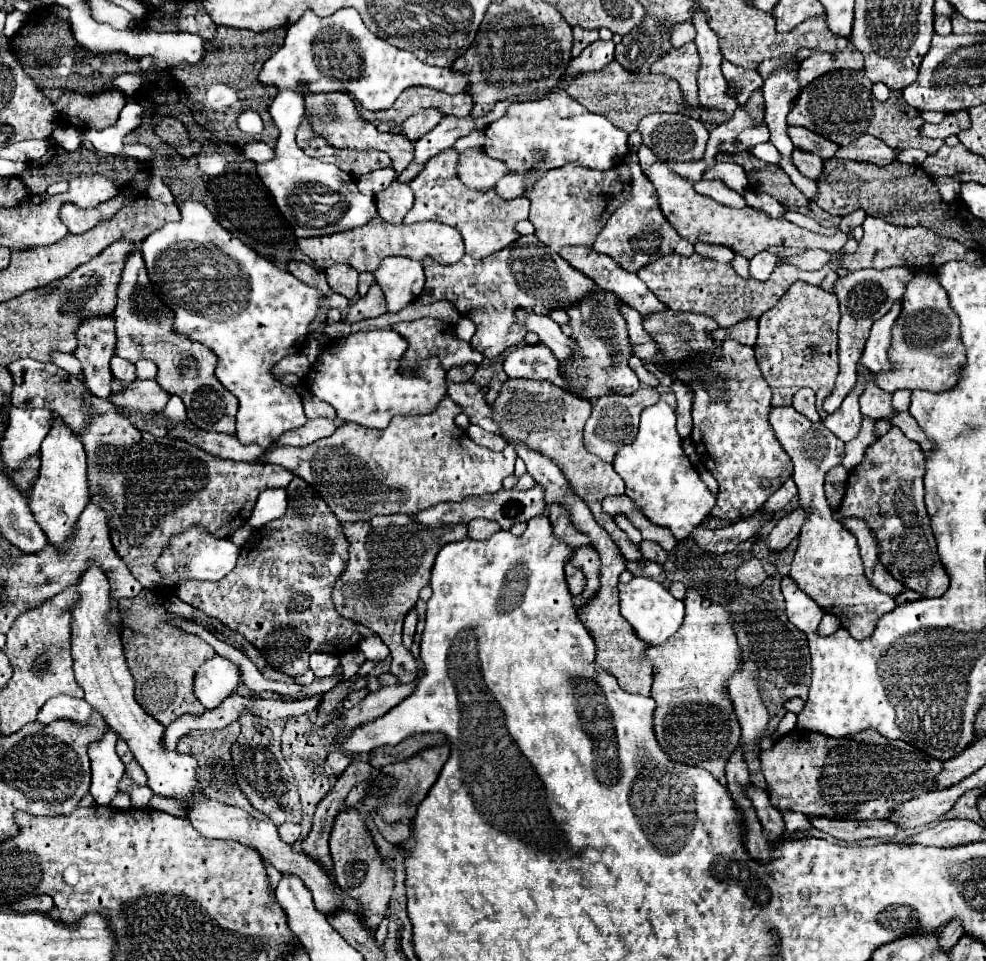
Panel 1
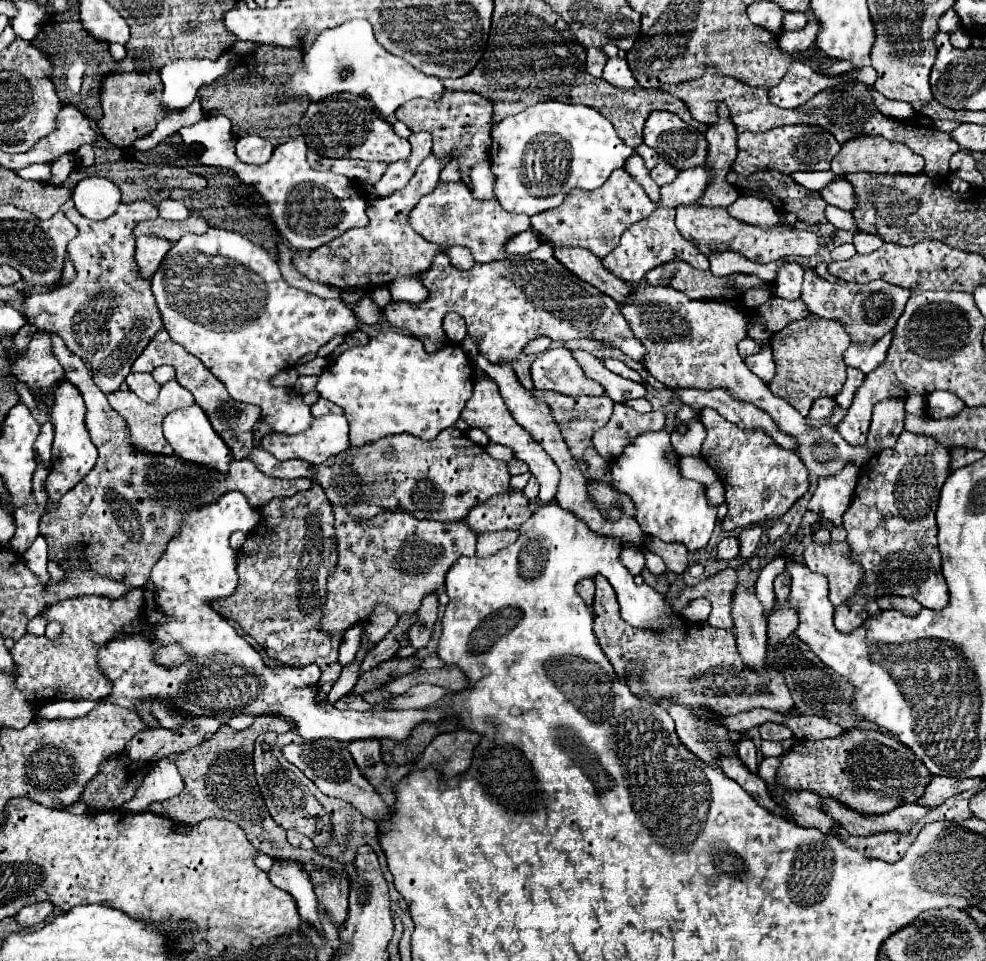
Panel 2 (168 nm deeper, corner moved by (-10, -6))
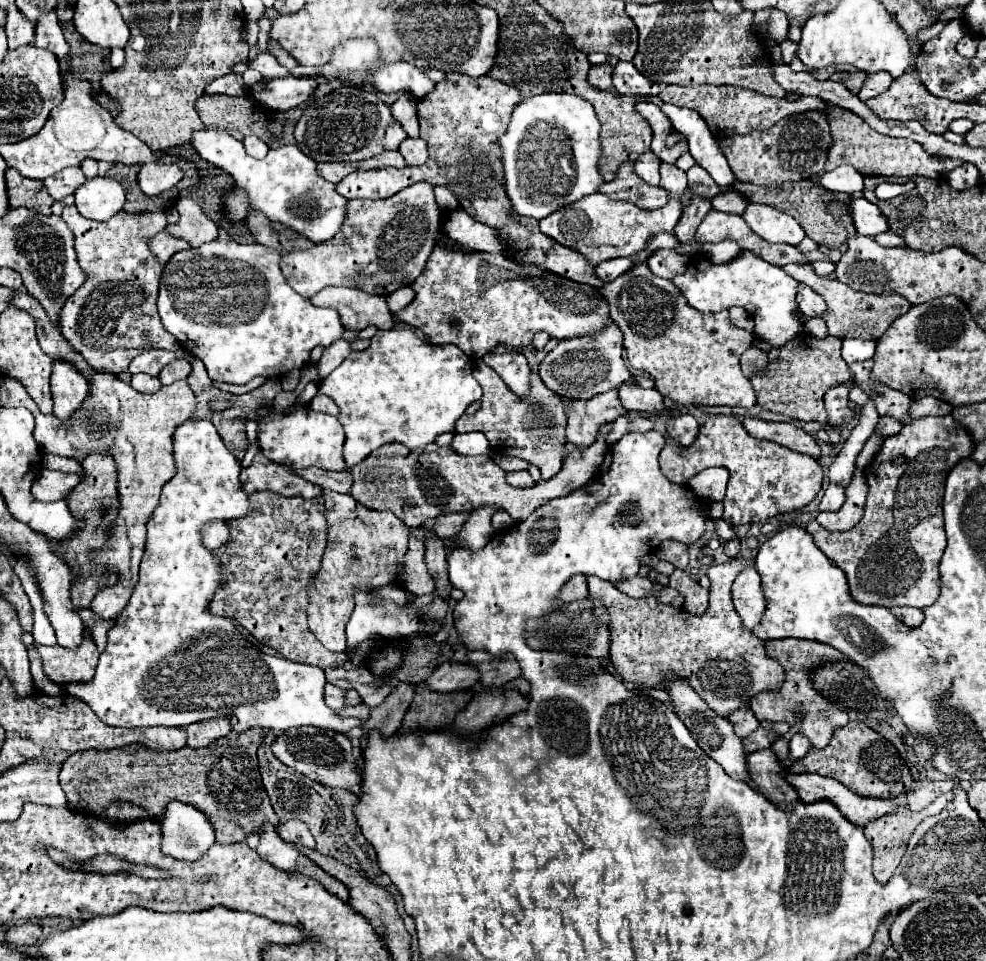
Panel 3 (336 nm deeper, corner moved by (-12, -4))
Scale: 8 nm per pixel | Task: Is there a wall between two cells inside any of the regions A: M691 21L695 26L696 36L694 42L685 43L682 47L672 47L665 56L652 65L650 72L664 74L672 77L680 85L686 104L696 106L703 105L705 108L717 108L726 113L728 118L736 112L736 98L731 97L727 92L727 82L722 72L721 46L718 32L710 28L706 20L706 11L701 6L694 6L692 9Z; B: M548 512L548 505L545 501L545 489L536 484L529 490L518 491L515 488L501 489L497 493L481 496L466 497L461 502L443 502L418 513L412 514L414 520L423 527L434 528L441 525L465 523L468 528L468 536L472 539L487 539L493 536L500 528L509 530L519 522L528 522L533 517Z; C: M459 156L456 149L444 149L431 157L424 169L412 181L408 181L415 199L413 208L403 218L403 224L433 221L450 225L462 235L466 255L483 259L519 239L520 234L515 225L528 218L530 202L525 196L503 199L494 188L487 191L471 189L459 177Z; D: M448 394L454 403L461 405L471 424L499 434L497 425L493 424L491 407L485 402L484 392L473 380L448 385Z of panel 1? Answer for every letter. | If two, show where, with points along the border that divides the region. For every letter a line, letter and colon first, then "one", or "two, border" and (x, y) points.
A: two, border (694, 42), (699, 58), (699, 66), (696, 73), (699, 103)
B: two, border (465, 523), (472, 518), (481, 517), (494, 520), (500, 527)
C: one
D: one

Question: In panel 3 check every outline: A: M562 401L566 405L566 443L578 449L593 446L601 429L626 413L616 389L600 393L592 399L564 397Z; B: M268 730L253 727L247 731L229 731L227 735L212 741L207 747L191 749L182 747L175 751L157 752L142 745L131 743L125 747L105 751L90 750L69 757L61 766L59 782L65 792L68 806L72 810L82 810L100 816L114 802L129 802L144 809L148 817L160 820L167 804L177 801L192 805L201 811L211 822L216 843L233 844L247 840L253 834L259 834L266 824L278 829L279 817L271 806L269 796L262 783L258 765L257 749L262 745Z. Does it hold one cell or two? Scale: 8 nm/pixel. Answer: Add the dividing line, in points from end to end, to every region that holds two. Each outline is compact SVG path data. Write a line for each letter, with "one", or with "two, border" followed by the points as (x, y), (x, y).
A: one
B: one

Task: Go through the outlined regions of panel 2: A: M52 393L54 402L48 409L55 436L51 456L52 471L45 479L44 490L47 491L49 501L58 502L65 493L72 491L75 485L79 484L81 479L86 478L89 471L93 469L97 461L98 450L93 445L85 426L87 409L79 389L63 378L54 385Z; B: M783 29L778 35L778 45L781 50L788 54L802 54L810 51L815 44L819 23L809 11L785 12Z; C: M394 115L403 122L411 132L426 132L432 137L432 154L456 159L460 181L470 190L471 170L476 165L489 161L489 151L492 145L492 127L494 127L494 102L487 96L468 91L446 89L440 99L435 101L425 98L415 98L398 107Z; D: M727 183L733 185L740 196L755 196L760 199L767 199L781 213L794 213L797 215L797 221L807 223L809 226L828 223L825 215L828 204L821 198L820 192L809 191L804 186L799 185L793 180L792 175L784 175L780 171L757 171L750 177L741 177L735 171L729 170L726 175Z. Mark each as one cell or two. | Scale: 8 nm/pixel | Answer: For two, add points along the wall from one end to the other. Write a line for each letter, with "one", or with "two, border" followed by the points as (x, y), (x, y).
A: one
B: two, border (807, 13), (807, 21), (803, 27), (798, 30), (783, 30)
C: one
D: one

